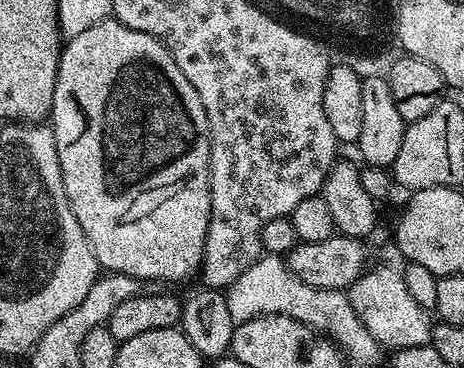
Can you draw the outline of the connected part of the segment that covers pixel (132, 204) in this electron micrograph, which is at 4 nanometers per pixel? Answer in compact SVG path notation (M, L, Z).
M108 17L97 25L89 25L85 33L77 33L77 37L67 39L59 52L59 68L53 89L49 126L57 145L57 161L61 165L65 197L69 197L73 217L77 217L77 225L81 225L95 259L104 272L127 275L140 281L152 279L153 282L159 283L155 285L167 285L163 283L179 283L202 268L207 226L211 220L209 121L205 105L201 105L201 97L197 97L197 89L189 85L189 77L185 77L185 73L177 69L177 61L173 61L169 49L165 49L165 45L161 45L157 37L149 37L149 33L137 33L137 29L129 29L129 25L121 25L114 17Z

